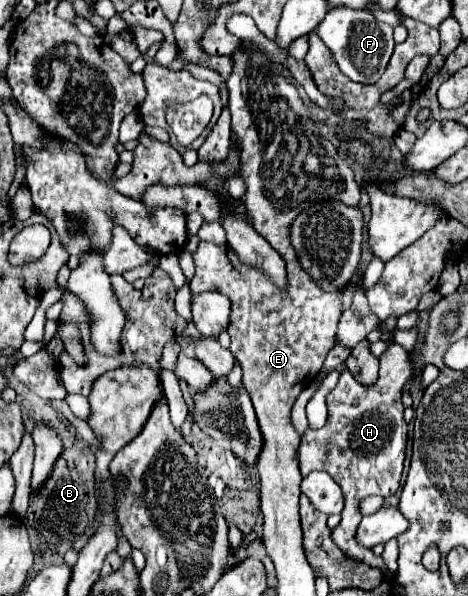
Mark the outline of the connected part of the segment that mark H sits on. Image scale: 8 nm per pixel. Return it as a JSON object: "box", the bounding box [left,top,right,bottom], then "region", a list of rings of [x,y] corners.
{"box":[299,344,413,578],"region":[[[392,344],[381,356],[393,357],[379,359],[378,379],[372,386],[361,386],[349,372],[341,374],[337,386],[327,396],[327,424],[321,430],[307,430],[301,438],[299,468],[303,476],[313,470],[325,470],[341,486],[345,508],[341,512],[339,526],[333,530],[333,540],[347,556],[381,568],[387,578],[389,572],[383,566],[383,558],[375,556],[373,550],[363,548],[355,540],[355,532],[362,520],[359,502],[371,494],[389,498],[401,484],[407,444],[401,388],[413,378],[413,364],[407,358],[407,350],[403,350],[398,344]]]}

